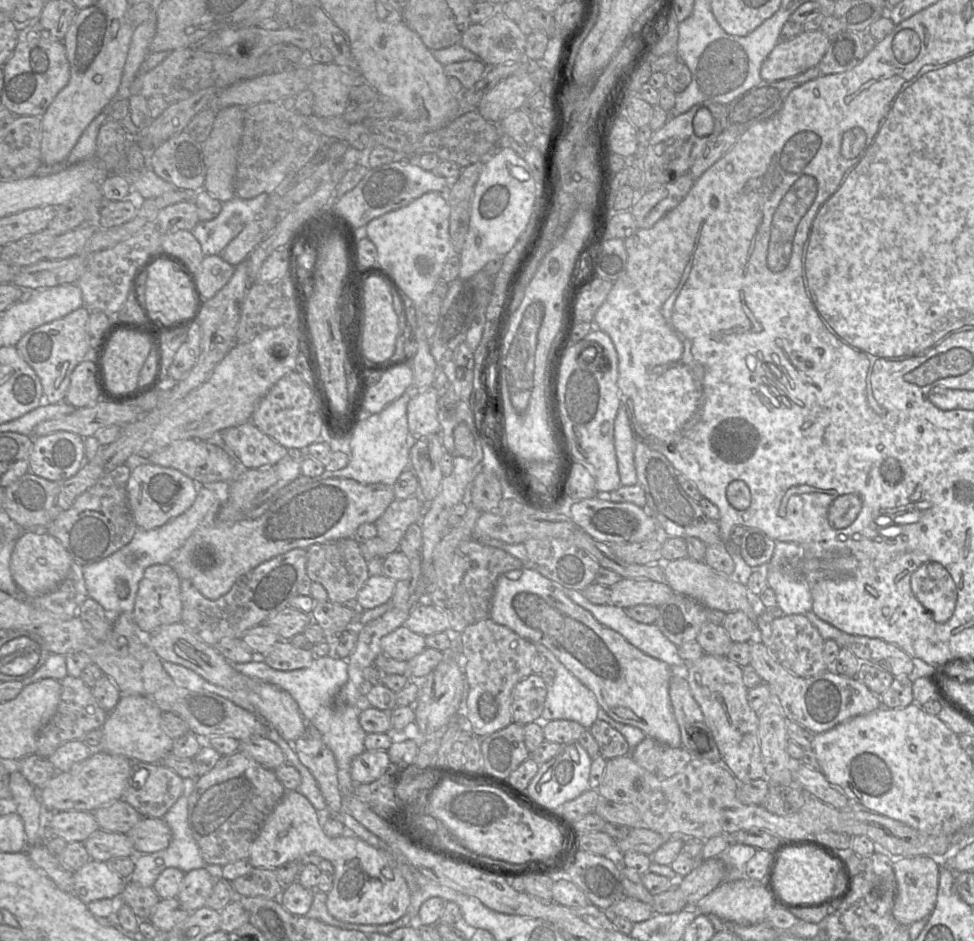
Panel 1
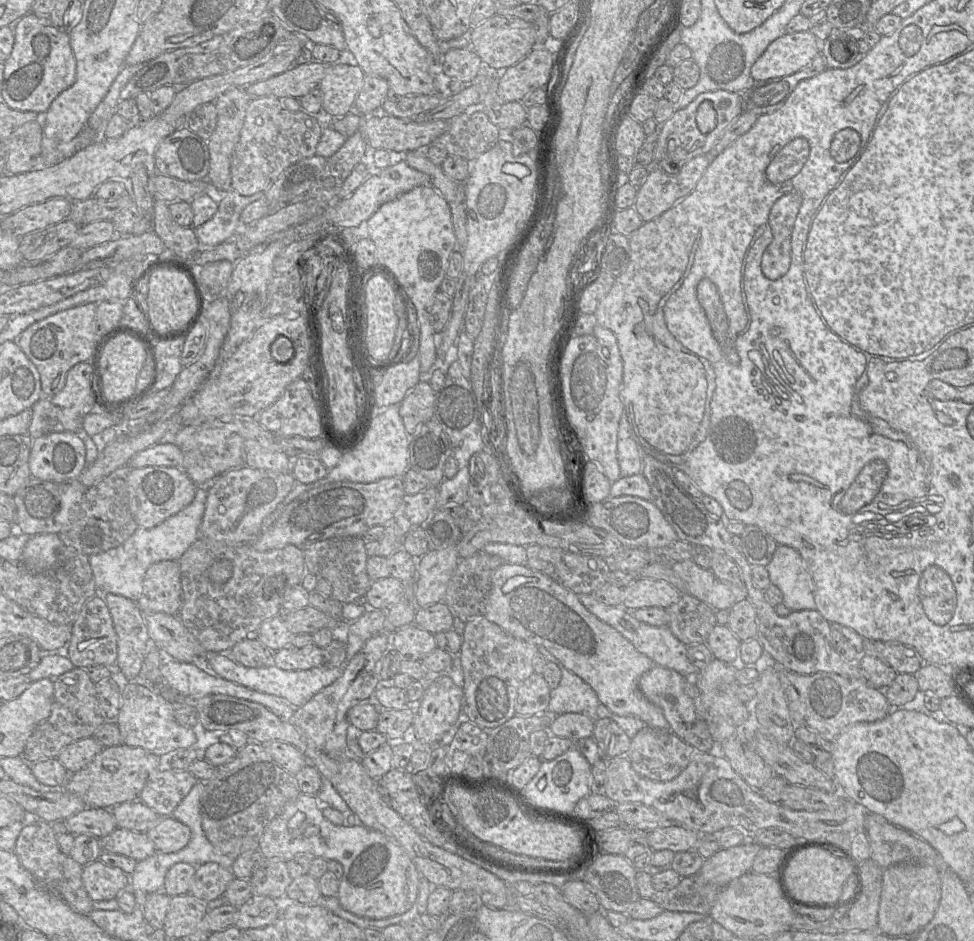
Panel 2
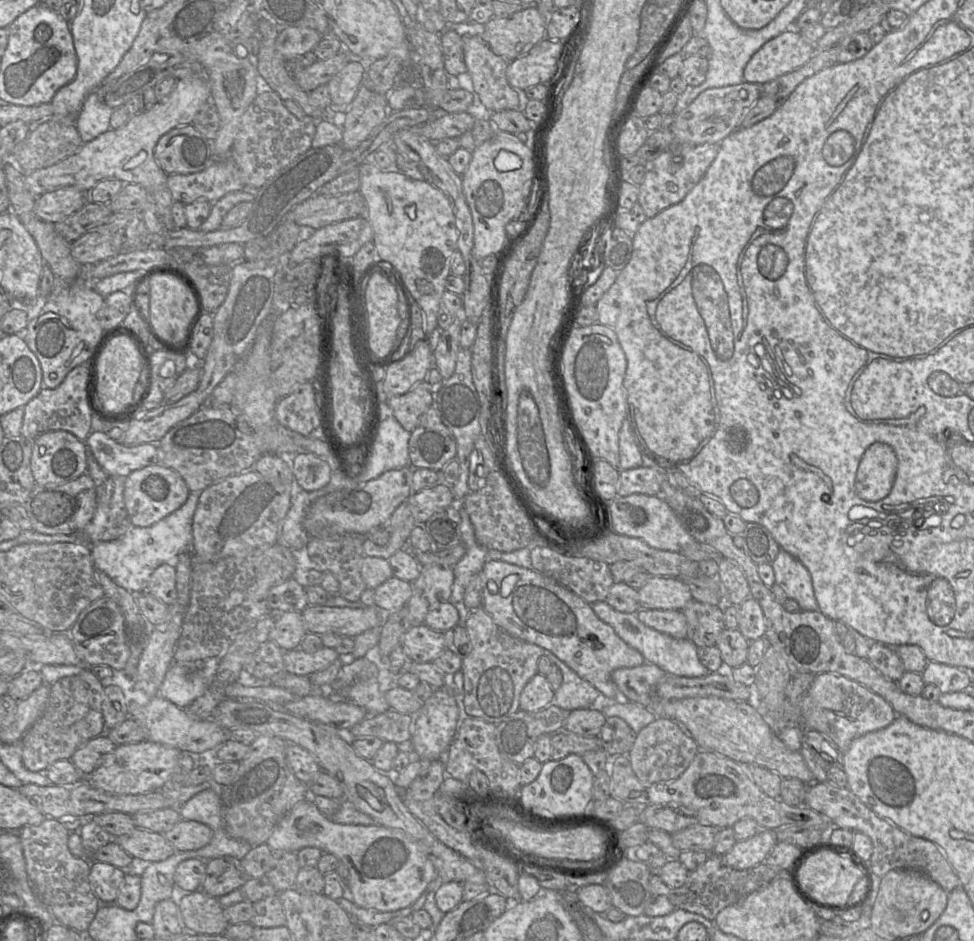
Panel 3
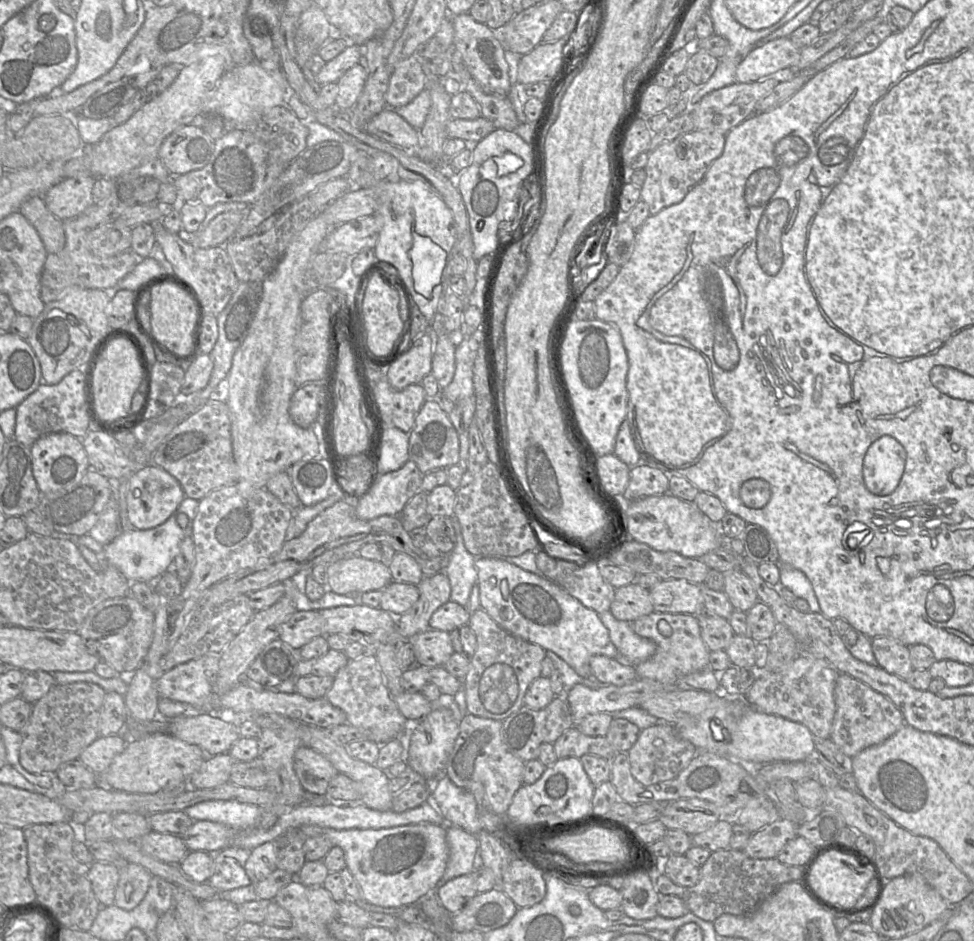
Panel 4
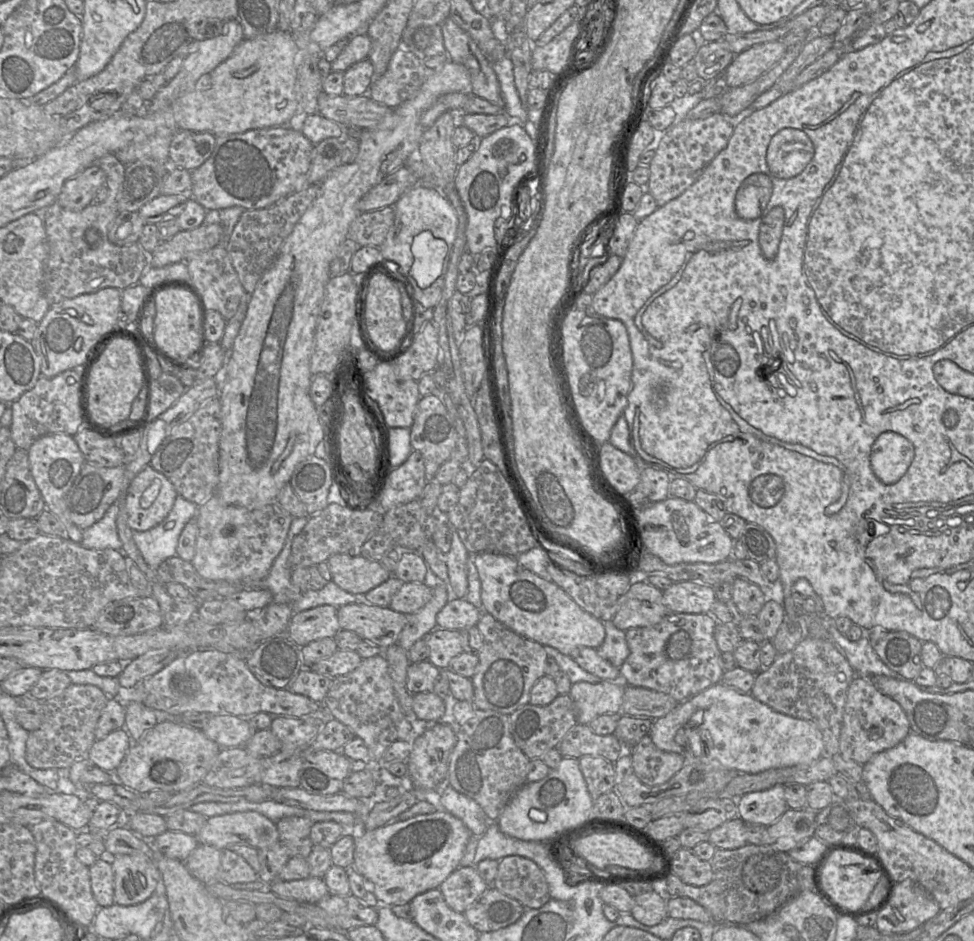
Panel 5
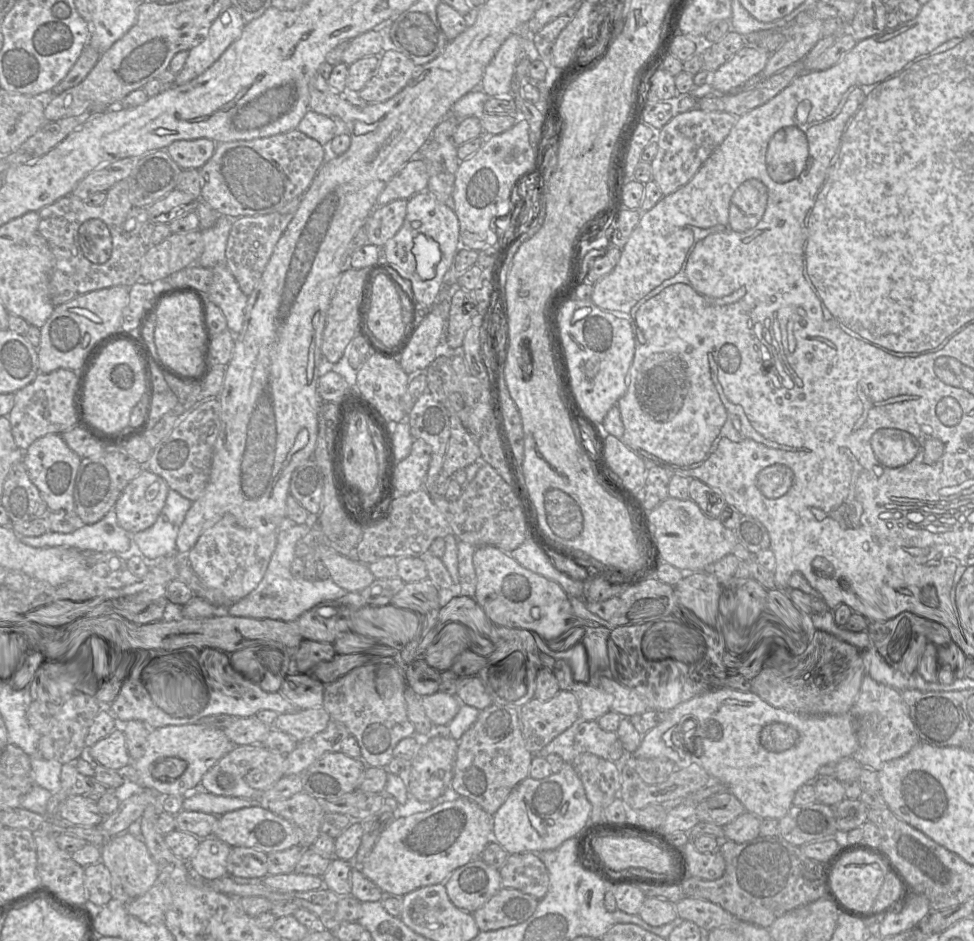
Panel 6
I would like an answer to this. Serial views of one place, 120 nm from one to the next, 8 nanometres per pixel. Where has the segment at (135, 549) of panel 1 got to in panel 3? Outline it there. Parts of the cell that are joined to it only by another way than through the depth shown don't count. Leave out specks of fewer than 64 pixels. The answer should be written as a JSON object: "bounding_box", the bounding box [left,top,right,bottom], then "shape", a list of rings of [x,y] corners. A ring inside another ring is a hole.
{"bounding_box":[91,491,200,594],"shape":[[[190,491],[182,506],[149,527],[132,526],[118,539],[91,544],[95,568],[133,594],[146,592],[149,578],[158,566],[173,563],[185,551],[191,552],[192,521],[200,494],[199,491]]]}

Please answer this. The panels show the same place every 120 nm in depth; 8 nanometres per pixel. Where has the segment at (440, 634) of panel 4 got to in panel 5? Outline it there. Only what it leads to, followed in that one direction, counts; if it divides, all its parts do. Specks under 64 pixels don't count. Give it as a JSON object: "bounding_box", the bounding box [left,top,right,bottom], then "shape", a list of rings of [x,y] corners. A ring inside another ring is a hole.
{"bounding_box":[424,627,463,669],"shape":[[[437,627],[424,637],[429,647],[428,660],[439,669],[447,669],[451,661],[463,652],[461,632]]]}

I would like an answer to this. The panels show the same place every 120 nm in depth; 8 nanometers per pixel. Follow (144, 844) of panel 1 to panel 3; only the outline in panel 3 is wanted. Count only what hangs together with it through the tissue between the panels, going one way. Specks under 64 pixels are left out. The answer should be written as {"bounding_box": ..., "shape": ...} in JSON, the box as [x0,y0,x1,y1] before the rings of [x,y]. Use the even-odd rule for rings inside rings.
{"bounding_box":[163,819,213,852],"shape":[[[182,819],[163,836],[173,845],[176,852],[198,850],[210,843],[213,831],[207,825]]]}

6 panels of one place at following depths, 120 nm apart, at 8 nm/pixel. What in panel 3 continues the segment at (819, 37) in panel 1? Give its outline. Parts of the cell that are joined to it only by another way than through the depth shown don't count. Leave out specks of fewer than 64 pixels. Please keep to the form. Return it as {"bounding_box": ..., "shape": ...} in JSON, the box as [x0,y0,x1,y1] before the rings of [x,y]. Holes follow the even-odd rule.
{"bounding_box":[743,28,814,85],"shape":[[[789,28],[751,56],[743,70],[744,82],[762,85],[803,66],[813,54],[814,45]]]}

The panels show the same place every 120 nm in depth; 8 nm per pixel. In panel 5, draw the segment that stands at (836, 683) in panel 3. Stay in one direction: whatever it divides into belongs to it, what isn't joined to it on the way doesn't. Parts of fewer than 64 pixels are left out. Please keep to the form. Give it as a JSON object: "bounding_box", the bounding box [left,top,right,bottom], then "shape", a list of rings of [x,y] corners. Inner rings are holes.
{"bounding_box":[839,675,910,765],"shape":[[[856,675],[848,687],[844,706],[839,738],[842,758],[864,765],[874,755],[898,745],[910,732],[910,724],[902,707],[879,692],[867,677]]]}

